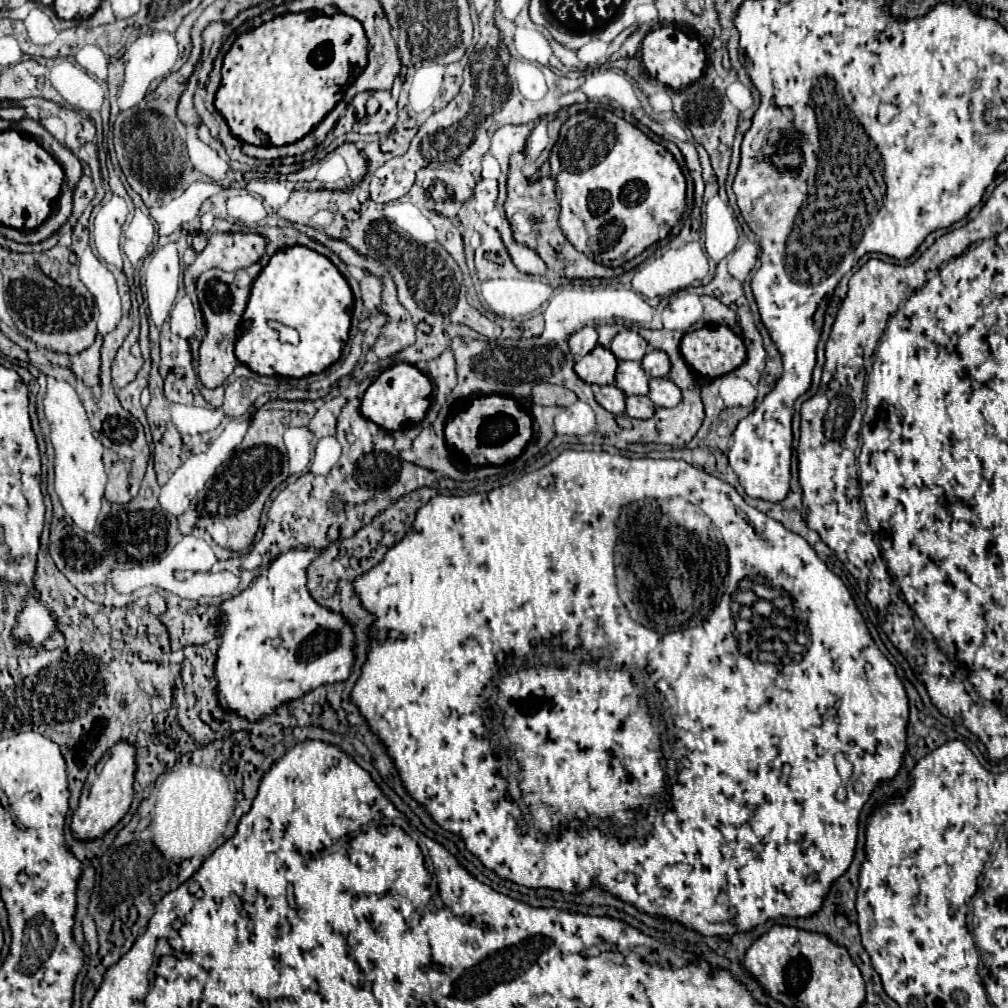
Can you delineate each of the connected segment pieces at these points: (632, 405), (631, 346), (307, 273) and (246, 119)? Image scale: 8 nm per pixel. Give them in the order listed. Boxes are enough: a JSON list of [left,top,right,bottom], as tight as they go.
[[627,396,655,418],[611,330,647,362],[235,246,353,378],[215,12,367,146]]

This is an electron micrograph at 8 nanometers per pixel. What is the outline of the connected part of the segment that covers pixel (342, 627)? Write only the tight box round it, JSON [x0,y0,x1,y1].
[217,548,355,720]

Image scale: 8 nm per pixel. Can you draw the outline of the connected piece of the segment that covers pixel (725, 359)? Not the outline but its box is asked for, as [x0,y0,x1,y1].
[681,326,747,378]

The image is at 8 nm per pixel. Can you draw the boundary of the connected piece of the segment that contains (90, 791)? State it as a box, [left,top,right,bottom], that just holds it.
[73,740,135,840]

